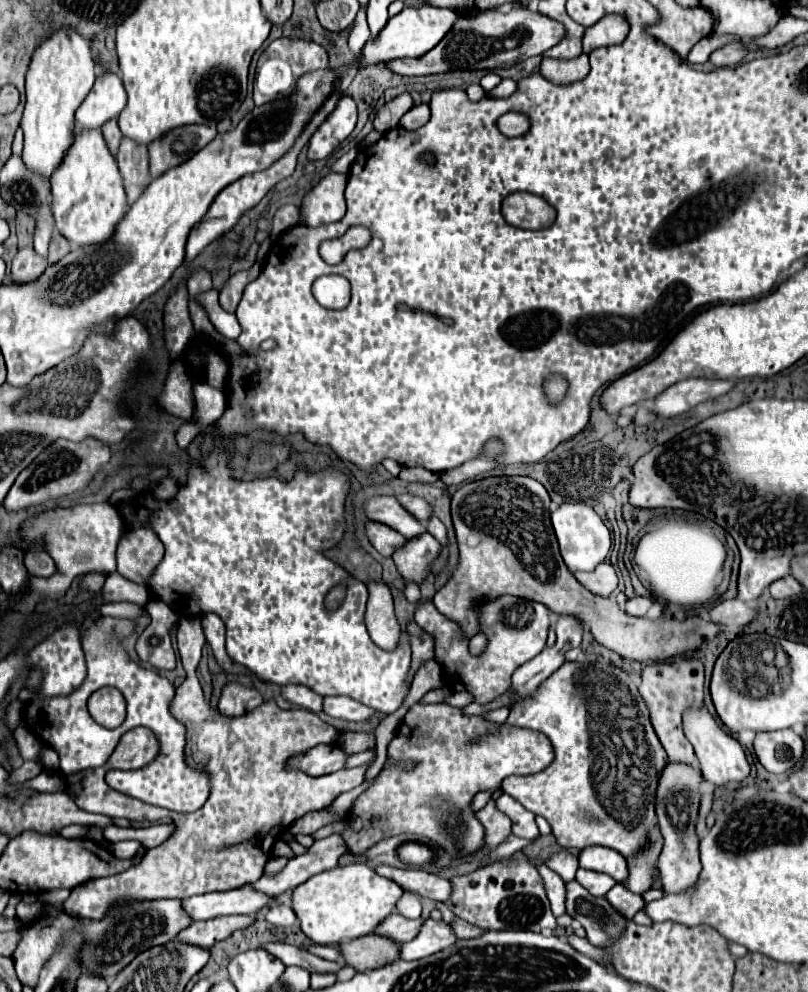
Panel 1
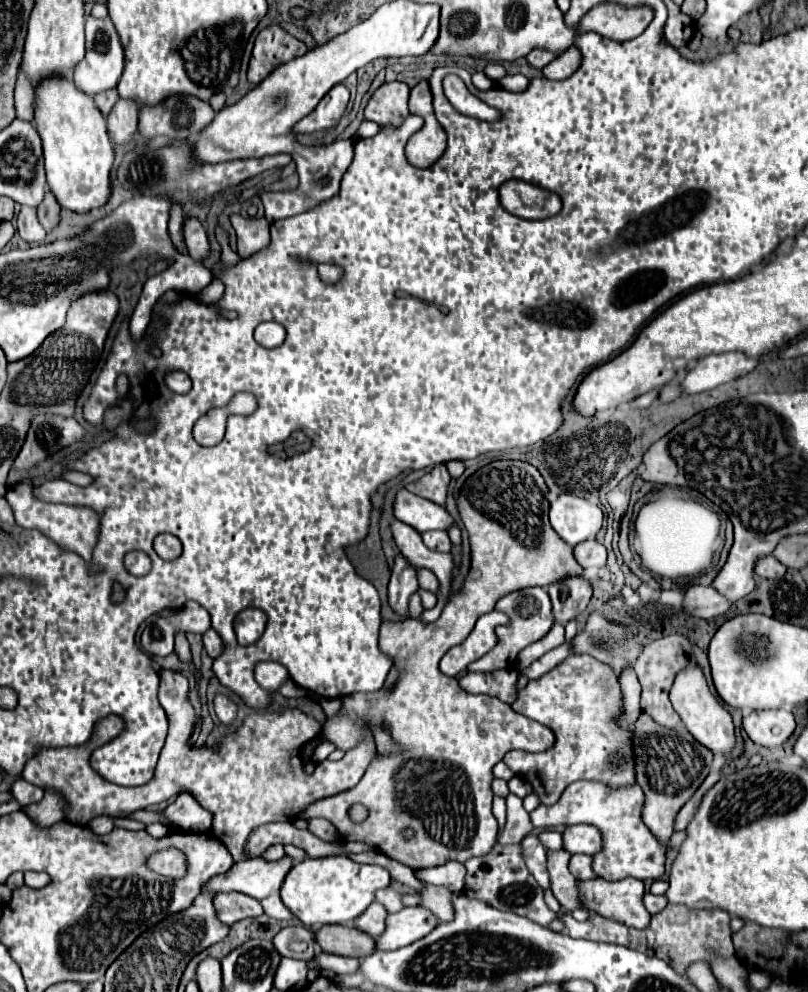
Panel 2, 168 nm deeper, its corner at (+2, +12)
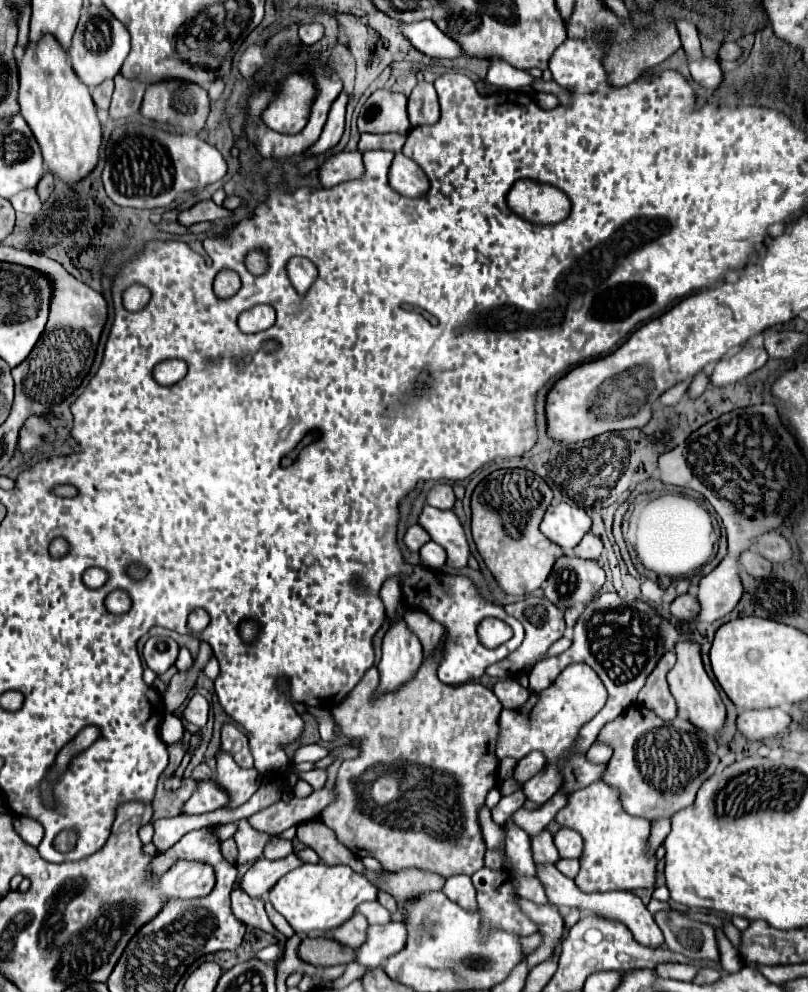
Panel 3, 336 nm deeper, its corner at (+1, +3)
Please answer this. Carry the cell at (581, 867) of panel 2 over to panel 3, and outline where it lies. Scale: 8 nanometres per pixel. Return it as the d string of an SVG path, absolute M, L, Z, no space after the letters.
M560 858L554 866L556 866L564 876L568 876L568 878L574 878L574 876L578 874L578 868L580 868L576 858L572 858L572 860L562 860L562 858Z

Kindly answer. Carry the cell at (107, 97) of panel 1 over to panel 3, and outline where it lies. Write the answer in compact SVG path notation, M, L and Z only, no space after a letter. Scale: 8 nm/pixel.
M90 4L88 8L84 8L84 14L80 16L68 52L72 68L78 74L78 78L92 90L94 86L102 84L106 78L114 78L120 72L128 52L130 52L130 34L124 28L124 24L112 16L110 10L104 4L98 6Z

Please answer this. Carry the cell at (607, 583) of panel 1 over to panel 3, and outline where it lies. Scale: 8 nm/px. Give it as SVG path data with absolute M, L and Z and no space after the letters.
M588 532L582 542L574 548L574 554L578 558L590 558L590 560L598 560L602 552L602 540L598 536L594 536L592 532Z

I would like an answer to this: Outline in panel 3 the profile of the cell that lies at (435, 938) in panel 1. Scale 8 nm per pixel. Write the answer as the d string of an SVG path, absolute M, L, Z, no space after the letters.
M390 922L384 926L370 926L364 944L356 950L356 962L368 968L382 966L382 960L400 952L406 944L406 926Z

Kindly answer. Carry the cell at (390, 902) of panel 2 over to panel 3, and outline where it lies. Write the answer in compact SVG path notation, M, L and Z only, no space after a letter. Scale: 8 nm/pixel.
M378 902L358 904L358 912L366 916L368 924L388 924L390 922L390 912L384 906L380 906Z

